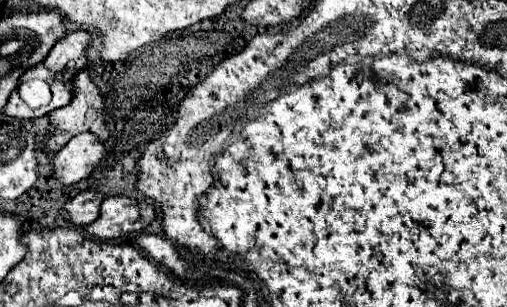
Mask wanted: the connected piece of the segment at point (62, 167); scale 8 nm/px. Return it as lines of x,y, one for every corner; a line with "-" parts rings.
81,133
73,137
55,157
53,169
63,185
73,185
93,173
93,169
105,159
105,143
93,133

